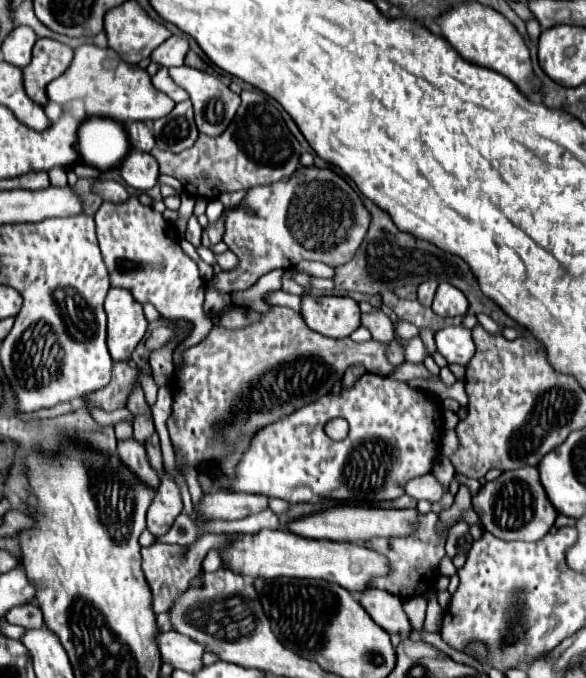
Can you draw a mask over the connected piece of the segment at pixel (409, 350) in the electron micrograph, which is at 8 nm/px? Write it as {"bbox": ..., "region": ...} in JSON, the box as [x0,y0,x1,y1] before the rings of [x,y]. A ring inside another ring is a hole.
{"bbox":[403,337,427,363],"region":[[[413,337],[413,339],[405,341],[403,351],[405,351],[405,361],[411,361],[411,363],[423,363],[423,359],[427,357],[425,345],[419,337]]]}

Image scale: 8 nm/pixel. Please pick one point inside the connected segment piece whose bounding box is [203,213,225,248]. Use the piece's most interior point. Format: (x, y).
(213, 234)

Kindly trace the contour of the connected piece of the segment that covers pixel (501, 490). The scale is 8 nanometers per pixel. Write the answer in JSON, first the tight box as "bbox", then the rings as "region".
{"bbox":[473,467,557,541],"region":[[[535,467],[503,471],[495,481],[485,483],[473,497],[473,509],[485,531],[503,541],[539,541],[549,533],[557,517],[557,509],[551,505]]]}

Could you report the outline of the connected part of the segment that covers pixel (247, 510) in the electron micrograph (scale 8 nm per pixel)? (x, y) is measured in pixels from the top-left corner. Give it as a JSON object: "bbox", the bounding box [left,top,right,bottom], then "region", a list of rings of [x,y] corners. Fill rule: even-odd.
{"bbox":[197,491,269,519],"region":[[[213,491],[211,495],[203,495],[197,513],[209,519],[245,519],[253,513],[261,513],[269,507],[267,495],[245,495],[245,493],[225,493]]]}

